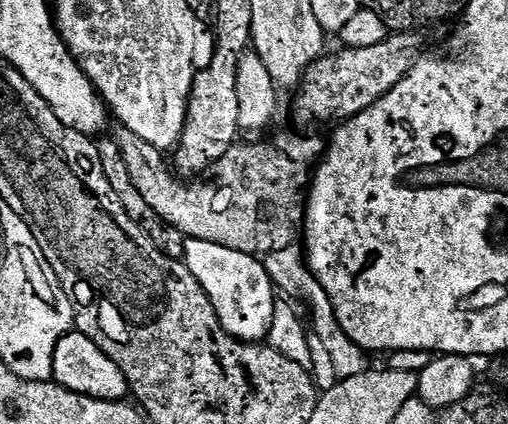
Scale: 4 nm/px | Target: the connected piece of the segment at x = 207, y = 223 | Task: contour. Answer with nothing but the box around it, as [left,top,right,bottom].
[114,128,326,256]

